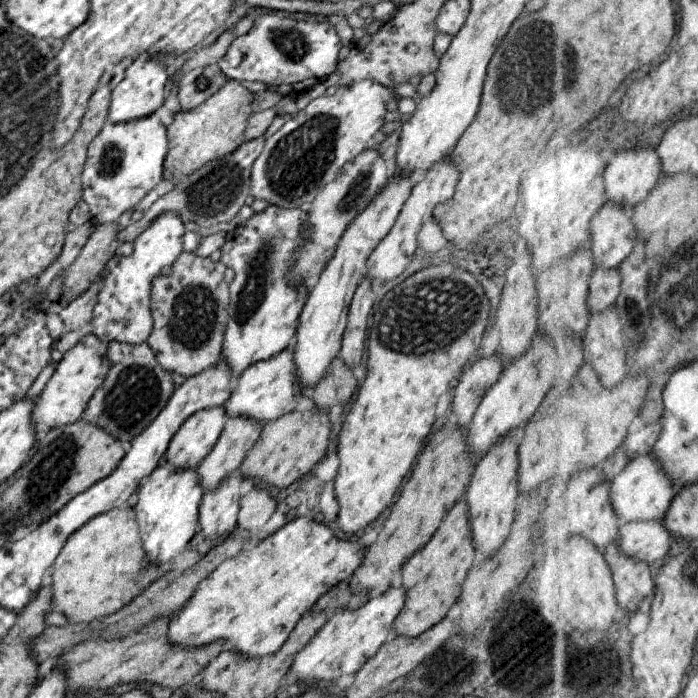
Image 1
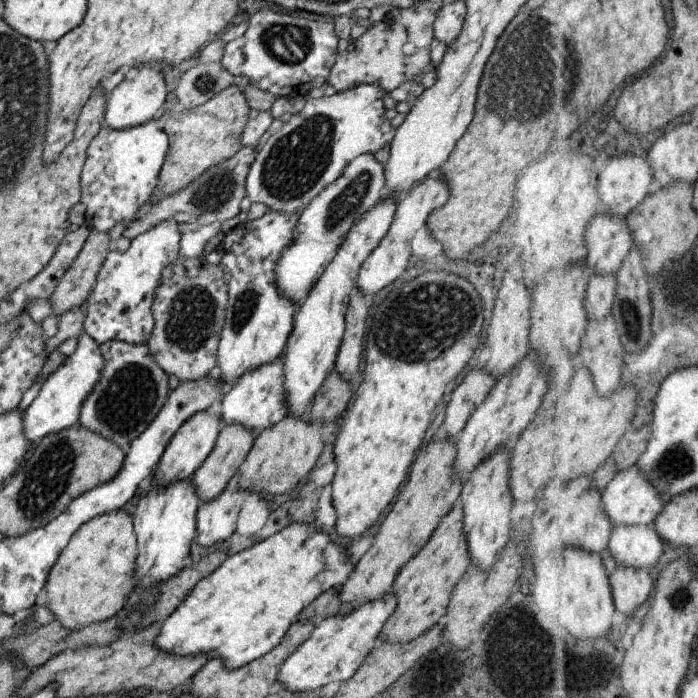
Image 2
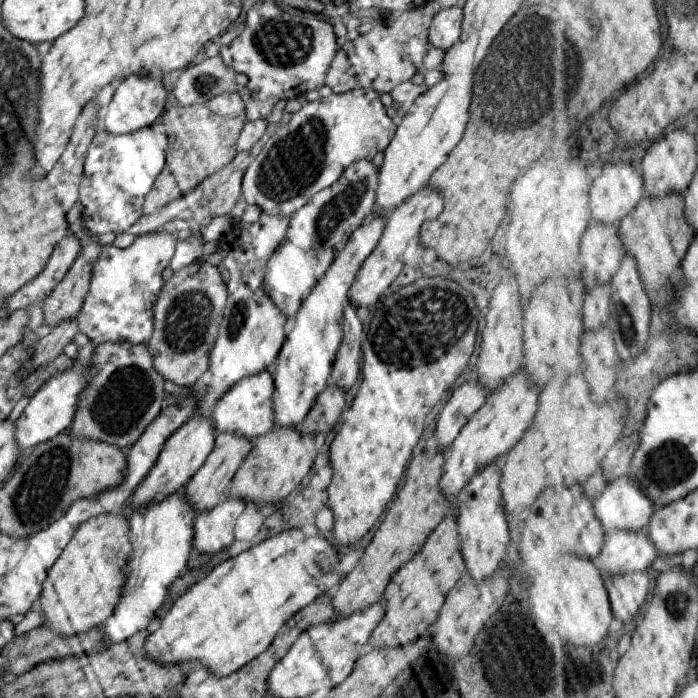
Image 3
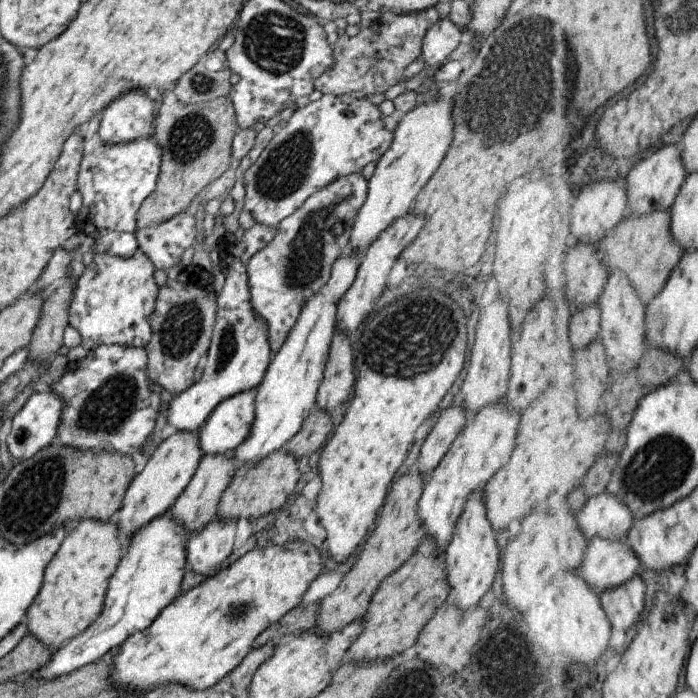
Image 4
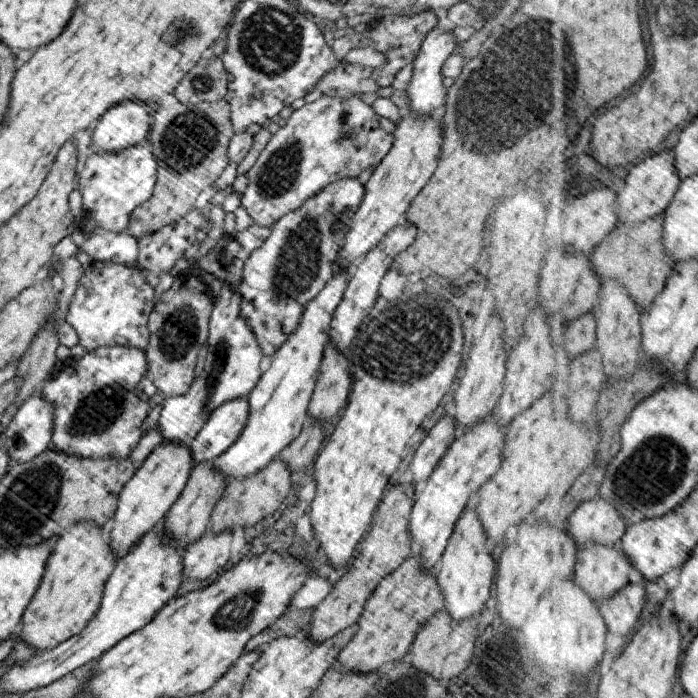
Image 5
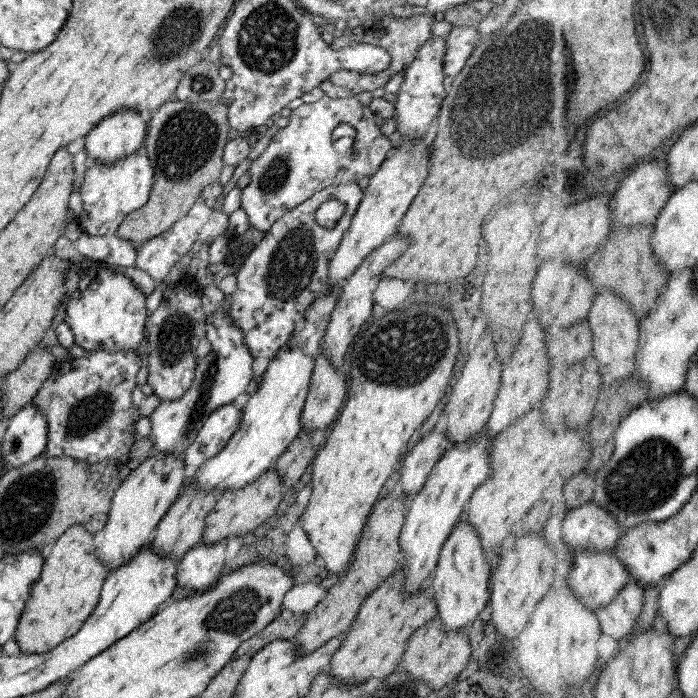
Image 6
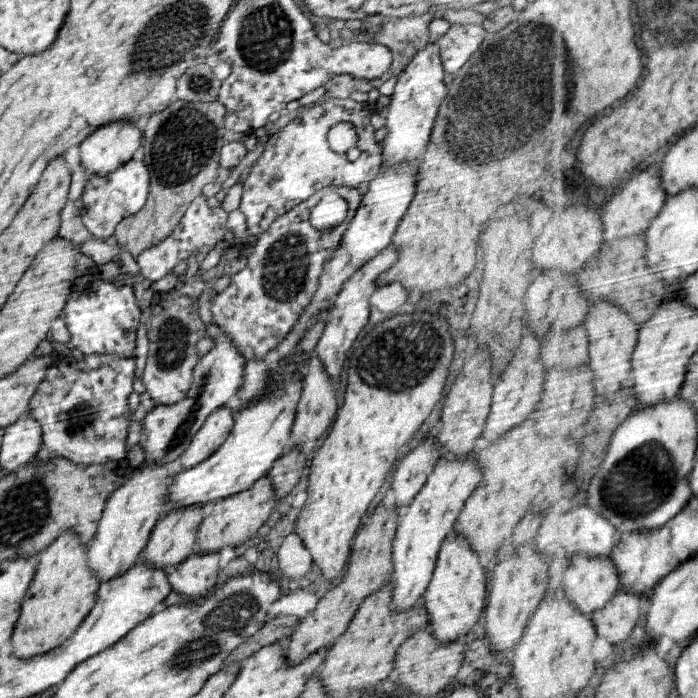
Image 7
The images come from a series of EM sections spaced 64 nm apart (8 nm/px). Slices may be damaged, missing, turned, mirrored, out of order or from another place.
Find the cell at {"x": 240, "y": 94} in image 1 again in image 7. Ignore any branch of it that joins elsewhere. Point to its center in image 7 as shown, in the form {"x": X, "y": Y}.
{"x": 181, "y": 146}

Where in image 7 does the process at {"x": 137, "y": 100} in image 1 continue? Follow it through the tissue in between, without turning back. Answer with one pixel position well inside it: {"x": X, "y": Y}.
{"x": 107, "y": 148}

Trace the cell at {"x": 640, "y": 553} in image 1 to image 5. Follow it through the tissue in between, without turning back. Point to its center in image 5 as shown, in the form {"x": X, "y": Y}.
{"x": 602, "y": 571}

